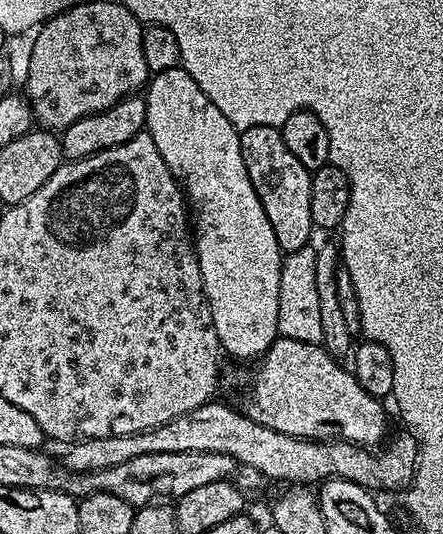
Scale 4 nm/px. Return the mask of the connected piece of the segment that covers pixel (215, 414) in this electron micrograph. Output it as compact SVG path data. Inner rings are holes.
M218 401L205 402L200 408L184 416L176 416L176 420L168 420L168 424L160 424L160 428L152 428L128 436L96 436L75 441L71 445L74 447L66 454L64 465L74 474L79 474L114 468L116 464L125 464L136 456L152 456L160 452L224 452L224 456L232 456L239 467L247 466L248 469L255 470L266 478L275 478L276 481L282 482L278 484L318 484L327 478L343 478L352 480L371 492L379 492L378 490L402 492L414 479L414 469L418 463L418 441L408 432L401 432L402 434L396 435L394 439L391 437L381 448L356 446L352 442L341 440L293 438L284 436L284 432L272 432L272 428L264 428L256 424L256 420L252 420L241 409L233 410L232 407Z

